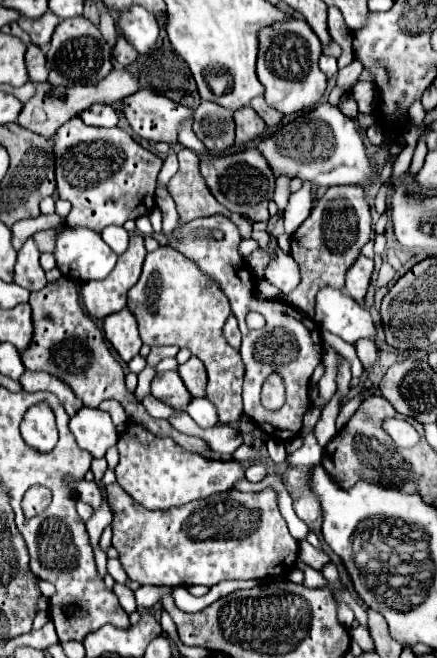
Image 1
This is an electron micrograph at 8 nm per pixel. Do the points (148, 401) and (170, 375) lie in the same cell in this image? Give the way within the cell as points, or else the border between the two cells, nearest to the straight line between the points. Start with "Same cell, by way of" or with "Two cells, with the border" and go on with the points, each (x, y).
Two cells, with the border (151, 393), (157, 400), (173, 408), (184, 409)

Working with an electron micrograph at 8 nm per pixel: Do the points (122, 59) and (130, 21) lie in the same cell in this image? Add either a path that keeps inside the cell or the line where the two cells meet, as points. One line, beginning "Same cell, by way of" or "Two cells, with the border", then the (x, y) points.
Two cells, with the border (120, 33), (125, 38), (127, 38), (128, 43), (131, 43), (132, 47), (135, 47), (136, 51), (139, 54)

